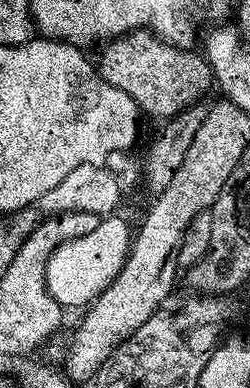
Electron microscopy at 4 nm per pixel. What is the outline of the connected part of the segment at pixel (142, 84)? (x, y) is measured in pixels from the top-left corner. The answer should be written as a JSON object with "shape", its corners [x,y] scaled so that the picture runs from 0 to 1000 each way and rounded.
{"shape":[[[524,77],[516,88],[496,88],[484,98],[444,101],[444,106],[436,106],[428,116],[420,116],[404,129],[416,131],[408,131],[400,139],[400,160],[392,157],[392,186],[400,188],[400,193],[408,193],[408,198],[416,198],[440,216],[456,216],[456,227],[488,227],[488,237],[504,237],[512,245],[520,245],[544,263],[548,276],[556,276],[556,281],[572,286],[572,291],[580,284],[584,291],[612,294],[616,302],[640,304],[636,309],[680,307],[704,294],[724,294],[744,278],[788,271],[788,265],[804,260],[800,250],[808,250],[832,229],[852,229],[856,204],[848,196],[848,178],[840,175],[812,137],[784,131],[780,139],[780,126],[768,124],[676,119],[672,111],[624,95],[624,90],[612,88],[604,77]]]}

